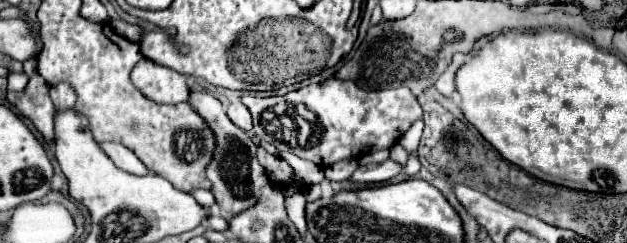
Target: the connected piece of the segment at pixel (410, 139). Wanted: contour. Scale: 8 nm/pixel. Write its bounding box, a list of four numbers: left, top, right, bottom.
[399,120,423,155]

